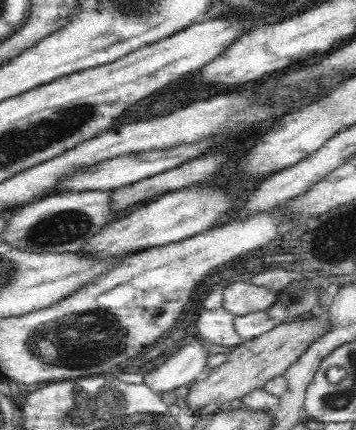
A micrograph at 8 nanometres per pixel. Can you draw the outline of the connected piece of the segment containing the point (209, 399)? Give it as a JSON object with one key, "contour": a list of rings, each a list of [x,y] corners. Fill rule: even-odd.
{"contour":[[[313,317],[312,320],[291,320],[275,326],[269,332],[264,332],[251,340],[237,345],[229,354],[223,364],[211,369],[205,380],[193,381],[188,388],[185,398],[187,406],[193,414],[199,414],[208,404],[223,404],[240,399],[251,391],[262,389],[266,382],[280,376],[289,369],[317,336],[325,334],[331,328],[329,321],[322,317]]]}

